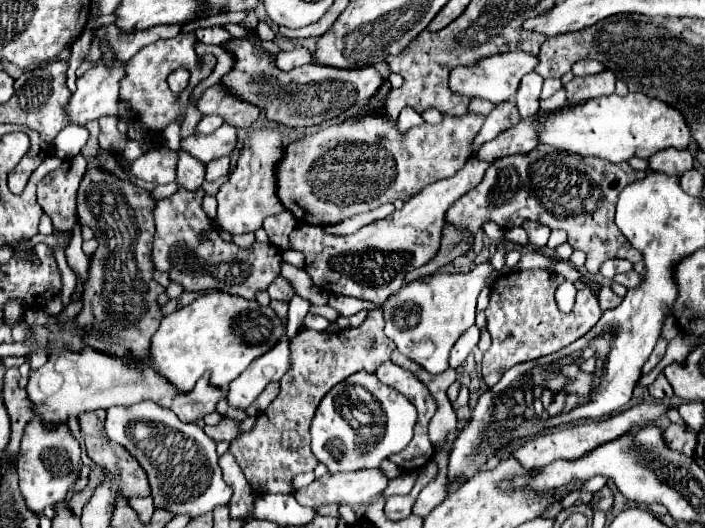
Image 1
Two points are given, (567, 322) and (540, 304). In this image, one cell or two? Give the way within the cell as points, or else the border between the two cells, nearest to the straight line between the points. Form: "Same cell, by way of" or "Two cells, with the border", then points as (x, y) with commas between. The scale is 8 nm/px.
Same cell, by way of (562, 324)

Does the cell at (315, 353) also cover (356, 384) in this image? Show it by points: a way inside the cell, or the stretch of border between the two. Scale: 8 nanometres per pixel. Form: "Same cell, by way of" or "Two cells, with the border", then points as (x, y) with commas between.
Two cells, with the border (311, 450), (310, 426), (323, 397), (337, 383), (344, 381), (355, 373), (368, 371), (375, 374)

